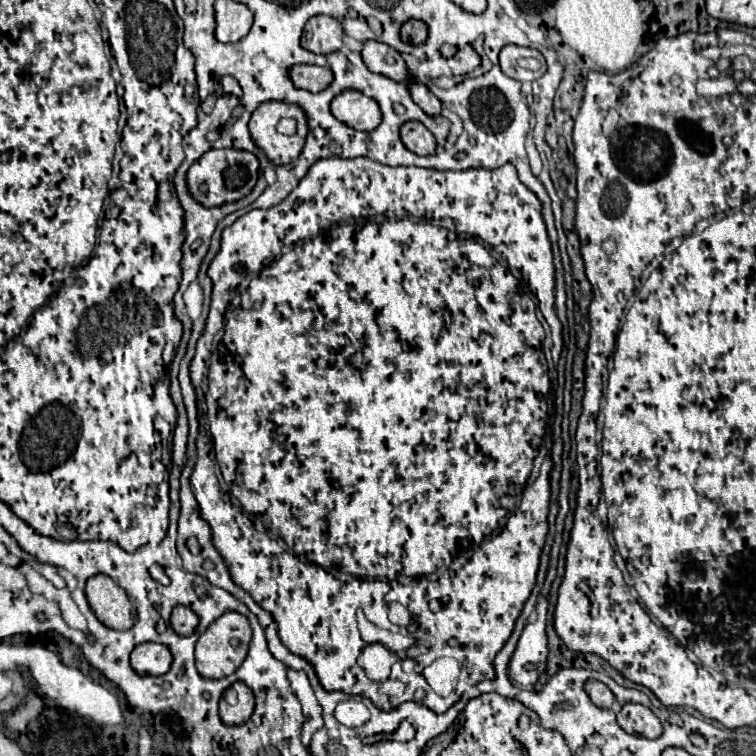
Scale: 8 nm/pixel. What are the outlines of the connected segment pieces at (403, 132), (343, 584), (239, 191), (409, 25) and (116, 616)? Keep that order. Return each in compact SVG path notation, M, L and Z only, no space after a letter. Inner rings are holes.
M406 122L402 128L400 128L400 136L402 136L402 142L404 146L418 154L418 156L430 156L430 154L436 154L436 138L434 134L422 124L422 122Z
M330 156L330 158L324 158L324 160L318 160L318 162L316 162L316 164L314 164L314 166L312 166L312 168L310 168L310 170L308 170L308 174L306 174L306 176L304 176L304 178L302 178L302 180L300 180L300 184L298 184L298 186L296 186L296 188L294 188L294 190L292 190L292 192L290 192L290 194L288 194L288 196L286 196L286 198L284 198L284 200L282 200L282 202L280 202L280 204L278 204L278 206L272 206L272 208L270 208L270 210L250 210L250 212L248 212L248 214L244 214L244 216L240 216L240 218L238 218L238 220L236 220L236 222L234 222L234 224L232 224L232 226L228 226L228 228L224 228L224 232L222 232L222 246L220 246L220 250L219 250L219 252L218 252L218 254L216 254L216 258L214 258L214 260L212 260L212 264L210 264L210 268L208 268L208 276L210 276L210 278L212 278L212 284L214 284L214 290L212 290L212 304L210 304L210 314L208 314L208 320L206 320L206 328L204 328L204 334L202 334L202 338L200 338L200 340L198 340L198 348L196 348L196 356L194 356L194 360L192 360L192 364L190 364L190 378L192 378L192 384L194 384L194 388L196 388L196 392L198 392L198 398L204 398L204 390L202 390L202 386L204 386L204 382L206 382L206 374L204 374L204 368L206 368L206 360L208 360L208 356L210 356L210 352L212 352L212 350L210 350L210 346L212 346L212 338L214 338L214 339L213 339L213 347L214 347L214 348L215 348L215 349L217 349L217 347L218 347L218 350L216 350L216 352L214 352L214 354L212 354L212 356L210 356L210 374L208 374L208 392L206 392L206 404L208 404L208 420L210 420L210 436L212 436L212 442L214 442L214 452L216 452L216 460L218 460L218 464L220 464L220 469L219 469L219 466L218 466L218 464L217 464L217 463L215 463L215 474L214 474L214 462L212 462L212 458L210 458L210 448L212 448L212 442L211 442L211 437L210 437L210 436L209 436L209 434L206 434L206 428L204 428L204 425L205 425L205 424L206 424L206 423L205 423L205 419L206 419L206 417L205 417L205 407L204 407L204 406L205 406L205 404L204 404L204 403L203 403L203 401L199 401L199 403L198 403L198 409L199 409L199 414L200 414L200 426L201 426L201 427L200 427L200 428L201 428L201 429L200 429L200 434L198 434L198 442L196 442L196 446L198 446L198 460L196 460L196 466L194 466L194 472L192 472L192 478L190 478L190 484L192 484L192 490L194 490L194 496L196 496L196 500L198 500L198 504L200 504L200 516L202 516L202 518L204 518L204 520L206 520L206 522L208 522L208 524L210 524L210 528L212 528L212 540L214 540L214 546L216 546L216 550L218 550L218 552L220 552L220 554L222 554L222 558L224 558L224 562L226 562L226 564L228 564L228 568L230 568L230 576L232 576L232 580L234 580L234 582L236 582L236 584L238 584L238 586L240 586L240 588L244 588L244 590L246 590L246 592L248 592L248 594L250 594L250 596L252 596L252 598L254 598L254 600L256 600L256 602L258 602L258 604L260 604L260 606L262 606L262 608L264 608L264 610L268 610L268 612L270 612L270 614L272 614L272 618L274 618L274 620L276 620L276 624L278 624L278 636L280 636L280 640L282 640L282 644L284 644L284 646L286 646L286 648L288 648L288 650L290 650L290 652L292 652L292 654L298 654L298 656L302 656L302 658L306 658L306 660L310 660L310 664L314 664L314 670L316 670L316 674L318 674L318 680L320 680L320 684L322 684L322 686L324 686L324 688L326 688L326 690L342 690L342 692L346 692L346 694L360 694L360 696L366 696L366 698L370 698L370 700L372 700L372 702L376 702L376 704L380 704L380 702L382 702L382 696L380 696L380 692L378 692L378 688L374 688L374 682L372 682L372 680L370 680L370 678L368 678L368 676L366 676L366 672L364 672L364 670L362 670L362 668L360 668L360 666L358 666L358 662L356 662L356 660L358 660L358 656L360 656L360 652L362 652L362 648L364 648L364 646L366 646L366 644L364 644L364 642L362 642L362 638L360 638L360 634L358 634L358 622L356 622L356 610L358 610L358 608L362 608L362 610L366 610L366 618L370 618L370 622L376 622L376 624L378 624L378 626L382 626L382 628L388 628L388 630L398 630L398 632L402 632L402 630L400 630L400 628L396 628L396 626L394 626L394 624L390 624L390 620L388 620L388 616L386 616L386 614L388 614L388 604L390 604L390 602L400 602L400 604L402 604L402 602L404 602L404 606L406 606L406 608L408 608L408 610L410 610L410 614L412 614L412 618L414 618L414 620L416 620L416 622L418 622L418 630L416 630L416 632L414 632L414 634L410 634L410 632L408 632L408 636L410 636L410 638L414 638L414 640L416 640L416 644L418 644L418 646L420 646L420 644L422 644L422 646L426 646L426 648L428 648L428 650L430 650L430 652L428 652L428 654L422 654L422 656L418 656L418 658L414 658L414 660L416 660L416 668L414 668L414 670L412 670L412 672L410 672L410 674L406 674L406 688L418 688L418 692L406 692L406 700L414 700L414 702L420 702L420 704L424 704L424 706L428 706L428 708L430 708L430 710L434 710L434 712L436 712L436 714L442 714L442 712L446 712L446 710L448 710L448 708L450 708L450 706L452 706L452 704L454 704L454 702L458 702L458 700L460 700L460 696L462 696L462 692L464 692L464 688L466 688L466 686L474 686L474 684L478 684L478 682L482 682L482 680L486 680L486 678L494 678L494 668L492 668L492 660L494 660L494 656L496 656L496 654L498 654L498 652L500 652L500 650L502 650L502 646L504 646L504 642L506 642L506 640L508 640L508 638L510 638L510 634L512 634L512 628L514 628L514 622L516 622L516 618L518 618L518 616L520 616L520 610L522 610L522 606L524 606L524 602L526 602L526 598L528 598L528 596L530 596L530 592L532 592L532 588L534 588L534 580L536 580L536 572L538 572L538 558L540 558L540 550L542 550L542 546L544 546L544 538L546 538L546 532L548 532L548 522L546 522L546 514L548 514L548 498L550 498L550 482L549 482L549 477L550 477L550 472L551 472L551 470L552 470L552 468L553 468L553 462L552 462L552 460L551 460L551 458L550 458L550 456L547 456L547 457L546 457L546 459L545 459L545 460L544 460L544 462L543 462L543 463L542 463L542 465L541 465L541 467L540 467L540 473L539 473L539 476L538 476L538 478L536 478L536 480L534 480L534 482L532 482L532 484L528 484L528 480L524 480L524 472L530 472L530 470L532 470L532 460L534 460L534 456L536 456L536 448L538 448L538 446L540 446L540 442L542 442L542 436L544 436L544 428L546 428L546 398L548 398L548 390L550 390L550 380L548 380L548 370L550 370L550 372L556 372L556 370L554 370L554 358L552 358L552 354L560 354L560 352L562 352L562 346L564 346L564 344L562 344L562 324L561 324L561 322L560 322L560 321L559 321L559 319L558 319L558 316L557 316L557 315L556 315L556 310L554 310L554 301L555 301L555 267L554 267L554 264L552 264L552 248L550 248L550 240L548 240L548 234L546 234L546 224L544 224L544 220L542 220L542 204L540 204L540 200L538 200L538 198L536 198L536 194L534 194L534 192L530 192L530 190L528 190L528 188L526 188L526 186L524 186L524 184L522 184L522 182L520 182L520 180L518 180L518 174L516 174L516 168L514 168L514 166L512 166L512 164L506 164L506 166L502 166L502 168L496 168L496 170L484 170L484 168L470 168L470 170L462 170L462 172L454 172L454 170L444 170L444 172L448 172L448 178L436 178L436 182L444 182L444 184L448 184L448 188L464 188L464 192L462 192L462 190L460 190L460 194L456 194L456 202L458 202L458 204L456 204L456 206L458 206L458 210L452 210L452 206L454 206L454 198L452 198L452 194L450 194L450 196L448 196L448 194L444 194L444 196L440 196L440 186L434 186L434 172L432 172L432 170L428 170L428 168L418 168L418 166L408 166L408 168L406 168L406 166L398 166L398 168L392 168L392 166L384 166L384 164L380 164L380 162L376 162L376 160L370 160L370 158L352 158L352 160L346 160L346 158L340 158L340 156ZM376 214L384 214L384 216L388 216L388 218L390 218L390 216L396 216L396 218L404 218L404 220L396 220L396 222L384 222L384 224L382 224L382 226L376 226L376 224L370 224L370 222L364 222L364 224L340 224L340 222L346 222L346 220L348 220L348 218L358 218L358 220L360 220L360 218L362 218L362 220L370 220L370 218L374 218L374 216L376 216ZM406 216L410 216L410 218L418 218L418 220L424 220L424 218L428 218L428 220L440 220L440 218L452 218L452 222L454 222L454 224L456 224L456 230L458 230L458 232L466 232L466 234L472 234L472 236L476 236L476 238L480 238L480 240L482 240L482 242L484 242L484 244L486 244L486 246L488 246L488 248L490 248L490 250L496 250L496 252L498 252L498 254L500 254L500 256L502 256L502 258L504 258L504 260L506 260L506 262L508 262L508 266L510 266L510 268L520 268L520 272L522 272L522 280L524 280L524 284L526 284L526 290L530 290L530 292L532 292L532 294L534 294L534 296L536 296L536 300L538 300L538 308L540 308L540 310L539 310L539 309L537 309L537 310L536 310L536 306L534 306L534 302L532 302L532 300L530 300L530 296L528 296L528 294L526 294L526 292L524 292L524 288L522 288L522 286L520 286L520 280L518 280L518 278L514 278L514 276L512 276L512 272L510 272L510 270L508 270L508 268L504 268L504 266L502 266L502 264L500 264L500 262L498 262L498 260L494 260L494 258L492 258L492 256L490 256L490 252L488 252L488 250L486 250L486 246L484 246L484 244L482 244L482 242L478 242L478 240L474 240L474 238L468 238L468 240L464 240L464 238L458 238L458 240L456 240L456 238L450 238L450 232L448 232L448 230L444 230L444 228L440 228L440 226L436 226L436 224L430 224L430 222L426 222L426 224L422 224L422 222L412 222L412 220L410 220L410 218L406 218ZM496 220L508 220L508 226L498 226L498 228L508 228L508 230L512 230L512 228L514 228L514 226L518 226L518 242L532 242L532 252L528 252L528 254L532 254L532 256L524 256L524 252L510 252L510 250L506 250L506 248L508 248L508 246L506 246L506 242L494 242L494 236L496 236ZM248 280L250 280L250 282L252 282L252 280L254 280L254 284L250 284L250 288L246 288L246 290L244 290L244 292L242 292L242 304L240 304L240 306L238 306L238 310L232 310L232 312L230 312L230 318L228 318L228 322L226 322L226 328L224 328L224 329L221 329L221 330L220 330L220 328L222 328L222 324L224 324L224 314L226 314L226 308L228 308L228 304L230 304L230 294L232 294L232 292L236 292L236 290L238 290L238 286L240 286L240 284L242 284L242 282L248 282ZM224 480L228 480L228 484L230 484L230 490L234 490L234 492L232 492L232 494L234 494L234 496L236 496L236 498L238 498L238 500L240 500L240 502L242 502L242 506L244 506L244 510L246 510L246 512L250 512L250 514L252 514L252 516L256 516L256 518L260 518L260 520L262 520L262 524L264 524L264 526L266 526L266 530L270 530L270 534L272 534L272 536L274 536L274 538L272 538L272 536L270 536L270 534L268 534L268 532L266 532L266 530L256 530L256 526L254 526L254 522L252 522L252 520L250 520L250 516L246 516L246 514L244 514L244 512L242 512L242 510L238 510L238 508L234 508L234 506L240 506L240 503L239 503L239 501L238 501L238 500L237 500L237 499L236 499L236 498L230 498L230 496L228 496L228 494L226 494L226 492L224 492L224 490L222 490L222 488L229 488L229 485L228 485L228 484L227 484L227 483L226 483L226 482L225 482L225 481L224 481ZM510 498L514 498L514 502L512 502L512 506L514 506L514 504L516 504L516 506L514 506L514 508L512 508L512 510L508 510L508 504L504 504L504 502L508 502L508 500L510 500ZM358 508L362 508L362 512L372 512L372 510L376 510L376 518L386 518L386 522L384 522L384 520L376 520L376 522L372 522L372 520L358 520L358 518L356 518L356 520L354 520L354 518L346 518L346 516L354 516L354 512L358 512ZM502 516L506 516L506 522L504 522L504 526L502 526L502 528L498 528L498 520L500 520L500 518L502 518ZM310 552L312 552L312 556L314 556L314 560L310 560L310 558L308 558L308 556L306 556L306 554L310 554ZM452 560L462 560L462 562L460 562L460 566L454 566L454 568L452 568L452 566L450 566L450 564L452 564ZM440 566L446 566L446 570L444 570L444 572L442 572L442 574L440 574L440 576L438 576L438 580L436 580L436 582L430 582L430 580L428 580L428 578L426 578L426 576L428 576L428 574L432 574L432 572L436 572L436 570L438 570L438 568L440 568ZM340 572L346 572L346 574L352 574L352 578L348 578L348 580L346 580L346 578L344 578L344 580L340 580ZM432 598L436 598L436 600L440 600L440 602L442 602L442 614L432 614L432 612L430 612L430 610L428 610L428 600L432 600ZM442 656L452 656L452 658L456 658L456 660L458 660L458 664L460 664L460 680L458 680L458 686L456 686L456 690L454 690L454 692L452 692L452 694L450 694L450 696L448 696L448 698L442 698L442 696L436 696L436 694L434 694L434 690L430 690L430 686L428 686L428 684L426 684L426 680L424 680L424 676L422 676L422 670L424 670L424 666L428 666L428 664L432 664L432 662L434 662L434 660L436 660L436 658L442 658Z
M226 148L226 150L208 150L200 160L188 170L186 182L190 194L206 208L222 206L224 202L236 202L252 192L258 180L258 158L252 152Z
M408 20L402 26L402 40L408 44L422 44L428 36L428 26L422 20Z
M96 574L86 582L86 598L96 618L112 630L128 630L136 622L136 610L126 592L106 574Z

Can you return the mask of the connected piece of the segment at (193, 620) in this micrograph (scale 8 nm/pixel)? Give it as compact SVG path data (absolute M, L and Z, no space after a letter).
M176 606L176 608L172 610L170 626L172 626L174 632L180 634L180 636L190 636L190 634L194 634L198 622L200 622L198 616L196 616L188 606Z

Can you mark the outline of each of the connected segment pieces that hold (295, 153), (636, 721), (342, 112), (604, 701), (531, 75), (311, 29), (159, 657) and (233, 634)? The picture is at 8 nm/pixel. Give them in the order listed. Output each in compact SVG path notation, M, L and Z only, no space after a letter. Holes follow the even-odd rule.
M278 100L262 102L250 118L250 134L260 150L274 164L288 164L296 160L304 148L308 134L306 112L298 104L286 104ZM282 116L294 116L298 120L298 132L294 136L282 136L276 132L276 122Z
M632 702L624 704L616 714L616 720L618 726L628 734L636 734L644 738L658 738L662 734L660 720L650 708L642 704L632 704Z
M346 90L338 94L330 104L332 114L354 130L374 130L382 122L382 112L376 100L364 96L358 90Z
M588 680L586 682L586 694L600 708L612 708L612 704L614 704L614 694L608 690L606 684L602 684L598 680Z
M510 44L510 46L502 48L502 52L500 52L500 66L502 66L502 72L506 76L510 76L514 80L520 80L520 82L524 82L524 80L532 82L532 80L540 78L544 74L544 68L546 68L544 56L538 50L534 50L534 48L522 48L522 46L516 46L516 44ZM520 58L536 58L542 66L538 70L522 68L518 64Z
M312 16L302 34L302 46L314 54L330 54L342 48L342 24L334 16Z
M144 642L144 644L138 644L134 648L134 652L130 656L130 662L132 662L132 668L138 674L160 676L160 674L166 674L170 670L172 652L164 644Z
M226 612L214 620L208 630L196 642L196 668L204 678L224 678L230 676L246 658L248 644L252 638L252 628L246 616L238 612Z

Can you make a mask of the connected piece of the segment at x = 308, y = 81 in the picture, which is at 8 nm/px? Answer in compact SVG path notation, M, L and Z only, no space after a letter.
M298 64L298 66L290 68L290 78L292 78L292 82L294 82L296 88L318 92L318 90L326 90L332 84L334 74L326 66Z

